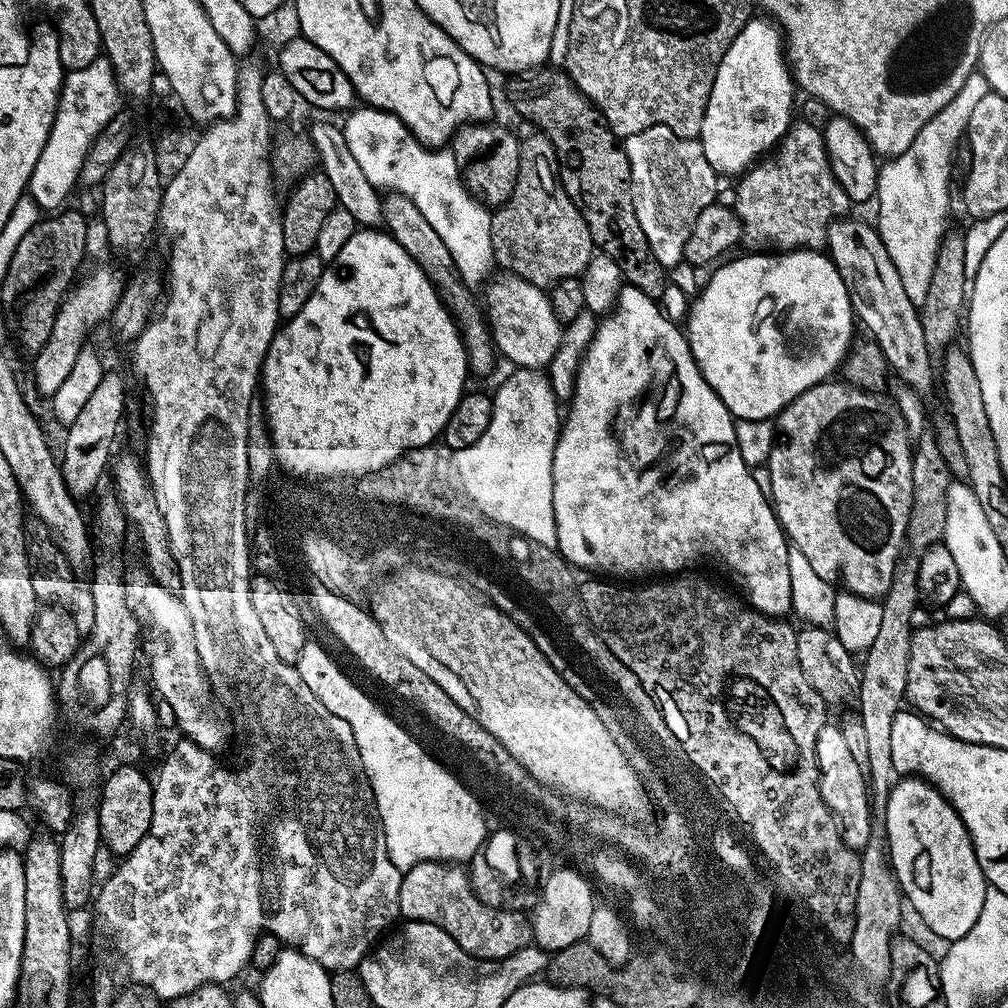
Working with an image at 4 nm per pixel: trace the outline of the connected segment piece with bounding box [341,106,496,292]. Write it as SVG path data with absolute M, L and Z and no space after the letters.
M358 106L349 111L347 116L341 125L346 144L370 184L381 191L396 192L410 198L414 202L414 206L421 211L426 222L429 222L430 226L434 228L434 232L445 243L451 257L455 260L460 280L473 292L479 291L480 287L483 289L491 279L492 268L495 269L496 266L493 254L492 215L485 205L473 199L469 194L452 152L446 148L430 149L421 143L392 112L382 111L371 106Z

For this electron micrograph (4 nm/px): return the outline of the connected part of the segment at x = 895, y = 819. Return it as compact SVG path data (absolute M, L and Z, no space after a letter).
M897 779L884 811L884 835L888 859L910 908L912 904L921 922L944 942L962 938L978 922L990 885L978 866L972 839L954 806L927 780Z

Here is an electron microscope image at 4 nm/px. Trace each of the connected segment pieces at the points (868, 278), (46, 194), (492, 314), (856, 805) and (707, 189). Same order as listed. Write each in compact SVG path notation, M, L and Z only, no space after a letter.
M837 218L829 224L826 252L834 262L842 282L846 282L855 319L859 323L861 320L872 331L871 339L884 355L885 365L891 371L893 368L904 383L901 385L928 398L932 392L934 356L926 346L926 334L922 330L918 306L910 302L910 297L902 287L902 278L898 278L898 270L894 262L890 262L890 254L879 231L864 220L848 219Z
M106 58L96 59L82 70L74 70L65 75L60 88L60 100L56 104L56 117L52 123L52 129L46 138L46 146L42 146L42 154L38 154L34 174L30 174L26 189L27 195L32 196L33 202L45 213L55 213L67 205L64 203L68 200L68 191L74 186L77 187L83 159L86 158L92 140L108 122L118 116L116 107L119 106L120 100L122 101L122 93L116 84L116 75L112 73L112 67Z
M500 274L487 285L488 308L486 304L486 318L489 323L490 333L496 351L501 357L504 356L516 368L534 368L537 370L547 369L548 364L554 358L554 354L560 345L560 333L562 325L552 309L549 293L543 288L538 288L526 282L521 276Z
M826 722L822 730L818 730L816 761L820 767L820 793L839 823L846 846L862 850L872 837L872 810L866 774L858 770L858 762L854 762L846 738L842 738L842 730L835 723Z
M650 126L638 134L623 137L622 147L632 171L632 201L636 206L638 226L642 226L642 234L646 234L648 251L654 254L654 258L658 258L658 262L666 270L683 265L686 238L690 238L690 230L698 214L702 214L702 210L706 210L706 206L717 199L718 174L712 169L710 162L706 162L706 154L699 139L688 140L685 136L674 134L674 130L666 126Z

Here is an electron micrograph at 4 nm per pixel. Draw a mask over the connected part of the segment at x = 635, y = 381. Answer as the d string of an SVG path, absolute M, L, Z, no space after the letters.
M623 287L616 299L616 307L597 323L586 354L580 360L576 385L572 391L572 399L566 408L562 420L560 437L556 439L554 450L554 518L556 519L556 548L561 557L569 565L576 568L597 568L604 578L620 578L616 576L648 576L644 578L664 578L667 572L680 574L691 564L699 560L709 560L712 564L721 564L728 568L732 580L741 588L743 599L763 616L784 618L792 612L790 565L787 561L787 548L790 543L776 517L769 497L758 488L752 477L752 469L742 462L742 454L738 454L738 438L736 437L736 420L728 411L719 394L702 378L698 366L694 362L694 354L688 345L687 335L677 323L671 322L661 305L652 300L642 290Z

